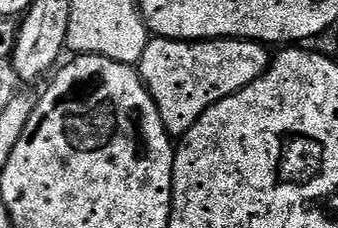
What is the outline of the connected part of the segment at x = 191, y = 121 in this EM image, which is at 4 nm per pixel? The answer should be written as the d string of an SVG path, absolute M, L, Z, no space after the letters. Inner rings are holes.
M155 37L148 40L137 68L161 125L163 121L162 128L179 139L195 126L206 109L263 76L272 60L268 46L257 41L170 41Z

